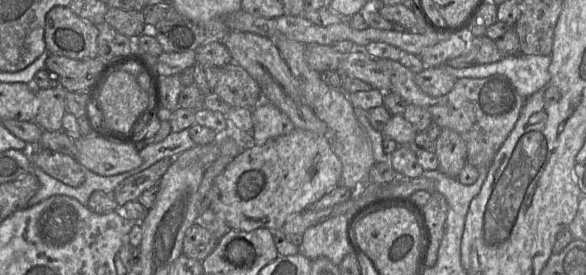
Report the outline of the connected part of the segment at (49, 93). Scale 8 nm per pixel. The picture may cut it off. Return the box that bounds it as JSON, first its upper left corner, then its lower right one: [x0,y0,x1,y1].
[34,85,66,131]

